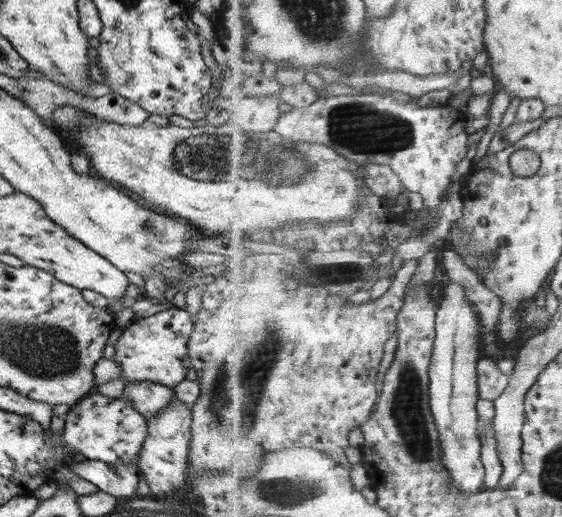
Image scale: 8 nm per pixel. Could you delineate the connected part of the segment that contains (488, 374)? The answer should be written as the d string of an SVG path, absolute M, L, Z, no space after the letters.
M485 357L478 362L478 389L481 398L495 401L509 386L510 377L500 372L496 359Z

